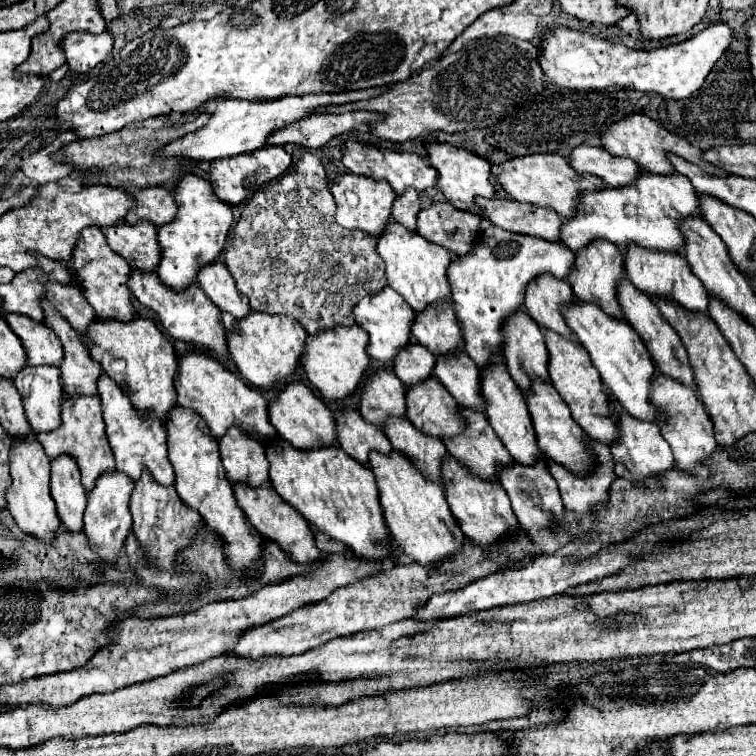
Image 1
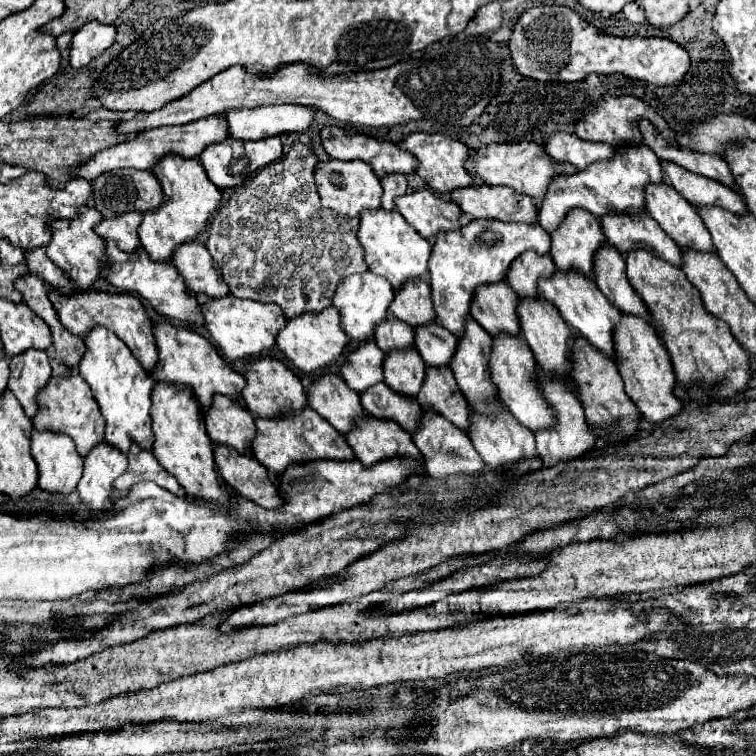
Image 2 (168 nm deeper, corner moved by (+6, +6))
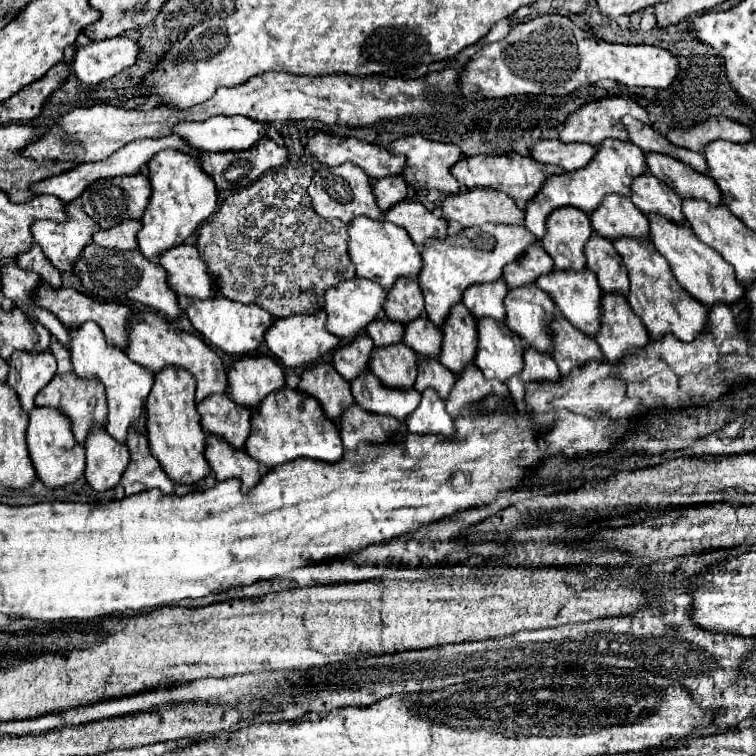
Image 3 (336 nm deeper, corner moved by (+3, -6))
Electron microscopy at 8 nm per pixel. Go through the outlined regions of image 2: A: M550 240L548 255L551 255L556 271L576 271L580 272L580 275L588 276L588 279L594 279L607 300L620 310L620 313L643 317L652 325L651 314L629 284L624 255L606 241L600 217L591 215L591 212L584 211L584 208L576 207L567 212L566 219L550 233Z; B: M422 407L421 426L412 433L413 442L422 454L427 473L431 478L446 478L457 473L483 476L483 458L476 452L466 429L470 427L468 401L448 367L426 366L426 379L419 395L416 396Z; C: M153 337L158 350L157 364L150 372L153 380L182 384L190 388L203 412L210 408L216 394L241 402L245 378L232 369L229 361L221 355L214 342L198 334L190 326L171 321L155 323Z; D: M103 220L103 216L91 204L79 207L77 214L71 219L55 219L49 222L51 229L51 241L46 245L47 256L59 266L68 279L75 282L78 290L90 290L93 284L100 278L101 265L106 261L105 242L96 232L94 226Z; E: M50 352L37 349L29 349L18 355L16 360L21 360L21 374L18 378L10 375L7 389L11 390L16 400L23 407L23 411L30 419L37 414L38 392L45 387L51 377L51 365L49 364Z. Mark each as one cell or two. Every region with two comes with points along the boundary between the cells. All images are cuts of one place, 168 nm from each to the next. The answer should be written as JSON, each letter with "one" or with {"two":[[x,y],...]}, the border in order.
{"A":{"two":[[606,242],[594,252],[592,258],[592,274],[594,278]]},"B":{"two":[[422,407],[430,407],[438,411],[457,427],[465,431]]},"C":"one","D":"one","E":"one"}

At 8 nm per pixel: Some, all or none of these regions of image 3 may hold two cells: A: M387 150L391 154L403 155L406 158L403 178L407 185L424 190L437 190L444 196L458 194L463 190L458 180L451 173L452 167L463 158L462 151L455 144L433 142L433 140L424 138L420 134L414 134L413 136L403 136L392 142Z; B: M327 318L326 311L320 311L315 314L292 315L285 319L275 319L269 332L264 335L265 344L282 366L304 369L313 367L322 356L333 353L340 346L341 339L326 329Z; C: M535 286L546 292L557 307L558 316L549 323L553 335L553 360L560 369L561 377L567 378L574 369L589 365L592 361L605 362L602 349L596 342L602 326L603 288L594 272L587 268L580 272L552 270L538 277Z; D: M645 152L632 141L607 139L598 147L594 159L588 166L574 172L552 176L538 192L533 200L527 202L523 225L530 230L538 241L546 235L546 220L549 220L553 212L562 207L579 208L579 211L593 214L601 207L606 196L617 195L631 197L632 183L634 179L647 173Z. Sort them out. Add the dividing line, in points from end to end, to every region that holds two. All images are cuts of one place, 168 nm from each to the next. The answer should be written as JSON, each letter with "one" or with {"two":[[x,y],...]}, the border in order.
{"A":"one","B":"one","C":{"two":[[559,315],[565,317],[589,338],[595,339]]},"D":"one"}

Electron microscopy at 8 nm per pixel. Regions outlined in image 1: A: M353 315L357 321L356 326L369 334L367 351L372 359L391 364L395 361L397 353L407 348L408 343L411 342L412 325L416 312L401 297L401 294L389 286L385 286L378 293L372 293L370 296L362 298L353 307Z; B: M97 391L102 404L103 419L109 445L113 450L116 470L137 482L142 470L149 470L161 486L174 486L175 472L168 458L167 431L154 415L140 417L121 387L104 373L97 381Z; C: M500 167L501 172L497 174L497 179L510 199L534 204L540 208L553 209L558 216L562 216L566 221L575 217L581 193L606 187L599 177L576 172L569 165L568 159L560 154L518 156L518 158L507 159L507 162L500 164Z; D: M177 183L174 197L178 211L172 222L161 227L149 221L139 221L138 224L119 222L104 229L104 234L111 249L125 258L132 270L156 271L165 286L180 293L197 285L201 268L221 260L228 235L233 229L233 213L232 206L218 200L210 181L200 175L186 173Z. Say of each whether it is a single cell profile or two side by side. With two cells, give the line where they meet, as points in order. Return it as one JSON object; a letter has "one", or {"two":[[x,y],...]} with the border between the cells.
{"A":"one","B":"one","C":"one","D":{"two":[[158,227],[156,235],[160,246],[160,259],[155,268],[156,270]]}}

